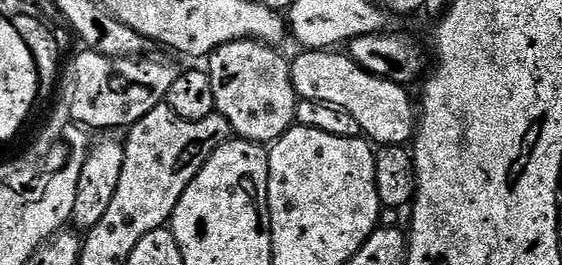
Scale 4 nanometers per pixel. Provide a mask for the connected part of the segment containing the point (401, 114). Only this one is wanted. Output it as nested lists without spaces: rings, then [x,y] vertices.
[[[331,49],[304,50],[296,59],[294,57],[291,59],[290,65],[297,99],[330,104],[337,106],[342,112],[350,112],[350,116],[354,116],[354,120],[358,120],[361,135],[377,147],[403,146],[413,141],[418,118],[414,113],[414,98],[408,95],[409,91],[405,87],[366,72],[353,58],[348,57],[347,53],[333,52]]]

